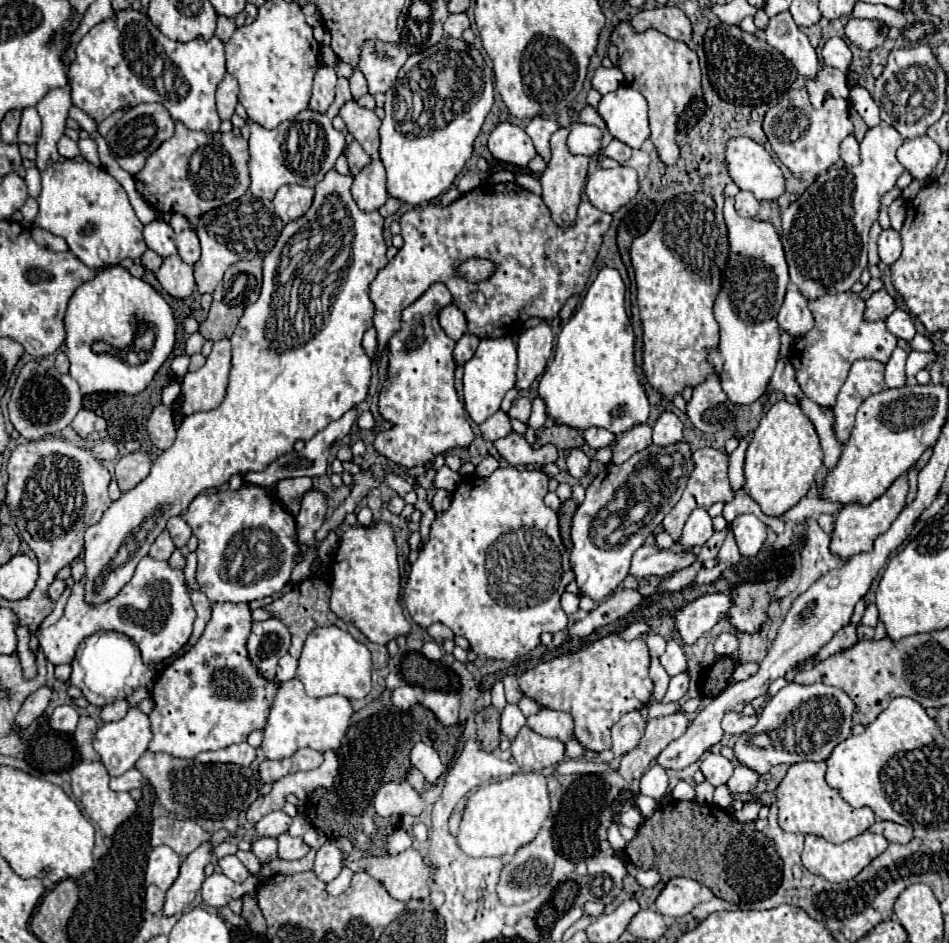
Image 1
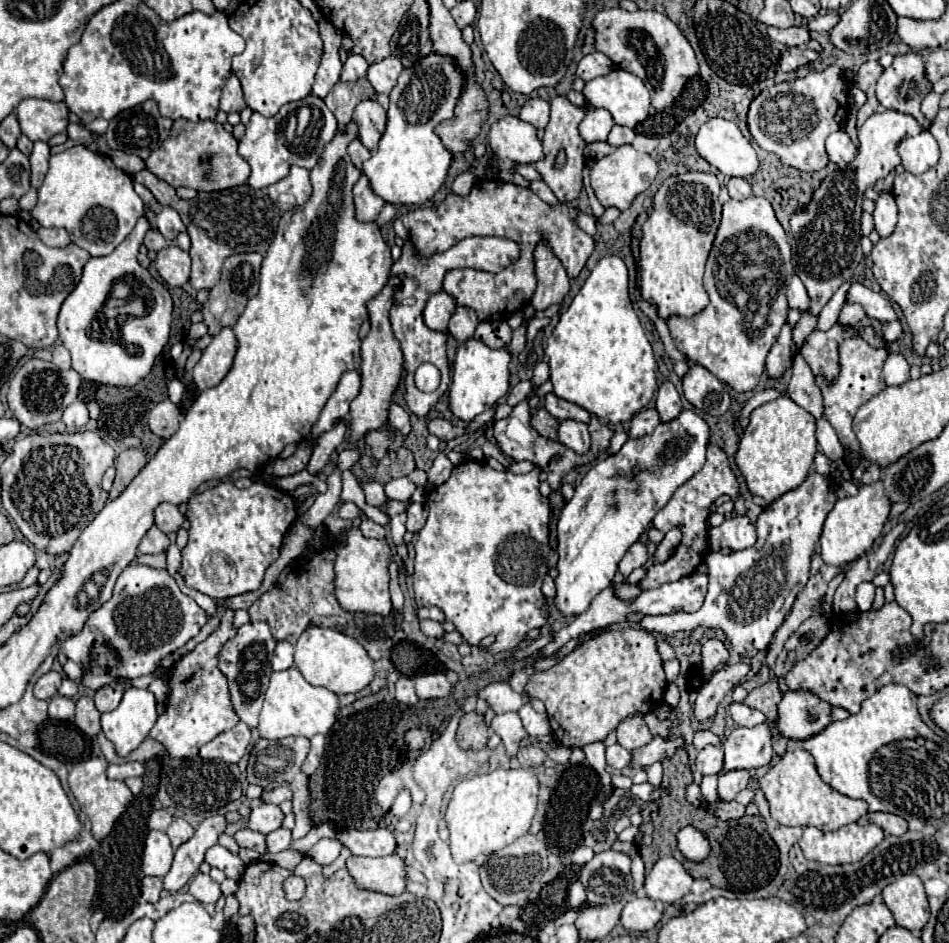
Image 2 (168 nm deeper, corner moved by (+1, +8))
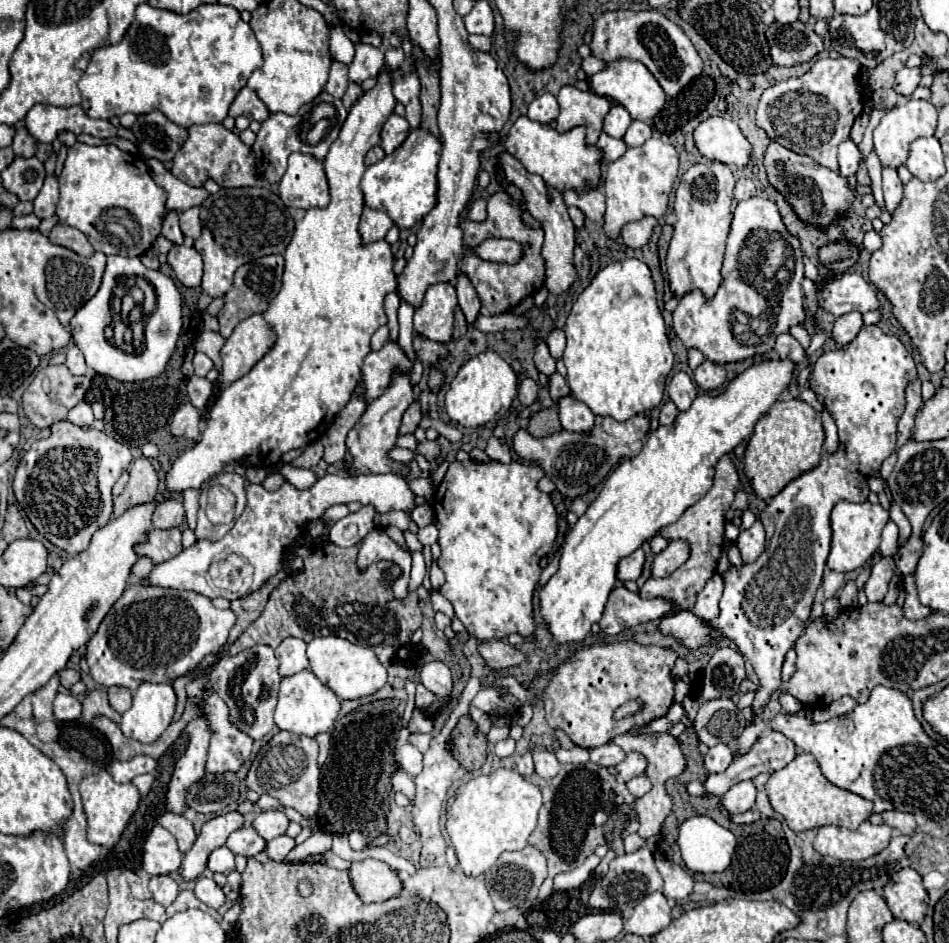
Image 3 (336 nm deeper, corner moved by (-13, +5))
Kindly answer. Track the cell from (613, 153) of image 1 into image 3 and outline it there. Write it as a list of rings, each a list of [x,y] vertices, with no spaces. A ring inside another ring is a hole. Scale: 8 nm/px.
[[[632,120],[628,132],[624,134],[624,142],[626,146],[642,146],[650,136],[652,136],[652,128],[646,122]]]

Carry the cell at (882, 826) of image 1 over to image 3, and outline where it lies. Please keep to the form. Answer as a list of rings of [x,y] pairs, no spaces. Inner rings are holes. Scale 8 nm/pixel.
[[[898,810],[882,812],[882,820],[884,820],[884,824],[896,828],[900,834],[912,834],[918,826],[912,814],[904,814],[904,812],[898,812]]]

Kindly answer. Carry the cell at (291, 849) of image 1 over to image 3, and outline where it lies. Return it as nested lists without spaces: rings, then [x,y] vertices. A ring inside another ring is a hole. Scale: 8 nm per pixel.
[[[284,834],[284,836],[278,836],[278,838],[274,838],[274,840],[270,840],[268,844],[266,844],[266,852],[268,852],[268,856],[272,858],[272,860],[284,860],[286,858],[286,854],[292,850],[296,846],[296,842],[294,842],[294,838],[290,838],[288,834]]]

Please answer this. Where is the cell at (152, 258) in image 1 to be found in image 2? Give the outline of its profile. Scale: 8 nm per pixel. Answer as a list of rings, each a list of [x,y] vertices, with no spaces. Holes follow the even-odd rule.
[[[150,229],[150,231],[146,233],[146,237],[144,237],[144,245],[146,245],[150,251],[160,251],[160,249],[164,249],[164,247],[170,245],[170,239],[166,239],[160,231]]]

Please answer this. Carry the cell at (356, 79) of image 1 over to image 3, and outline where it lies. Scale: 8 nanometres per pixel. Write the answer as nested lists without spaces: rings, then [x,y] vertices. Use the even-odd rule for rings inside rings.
[[[356,44],[354,62],[348,68],[350,68],[348,78],[352,82],[362,84],[364,80],[378,76],[378,72],[384,68],[384,54],[380,52],[380,48],[368,44]]]

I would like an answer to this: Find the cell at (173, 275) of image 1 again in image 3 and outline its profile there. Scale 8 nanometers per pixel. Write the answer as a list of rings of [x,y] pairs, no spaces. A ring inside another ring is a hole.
[[[174,246],[168,252],[168,264],[174,270],[176,278],[184,286],[188,286],[188,288],[200,286],[200,280],[202,280],[202,256],[194,248]]]

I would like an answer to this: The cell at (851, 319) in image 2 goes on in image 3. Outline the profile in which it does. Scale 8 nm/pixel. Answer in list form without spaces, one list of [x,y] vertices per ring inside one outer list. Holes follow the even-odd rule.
[[[850,312],[850,314],[844,314],[840,316],[836,322],[834,322],[834,330],[832,330],[832,338],[836,340],[836,344],[848,344],[852,342],[860,328],[864,326],[862,322],[862,314],[860,312]]]

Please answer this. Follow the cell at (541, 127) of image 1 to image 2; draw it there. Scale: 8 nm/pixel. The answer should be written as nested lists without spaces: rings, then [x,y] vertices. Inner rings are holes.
[[[540,97],[528,99],[522,105],[518,117],[526,123],[532,123],[536,129],[544,129],[548,123],[548,117],[550,117],[550,105],[548,105],[548,101],[544,101]]]

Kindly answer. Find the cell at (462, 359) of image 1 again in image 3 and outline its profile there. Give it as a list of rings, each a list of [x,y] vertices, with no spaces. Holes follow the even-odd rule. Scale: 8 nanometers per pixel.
[[[458,274],[456,294],[458,294],[458,304],[460,304],[460,308],[466,316],[466,322],[470,326],[474,326],[474,322],[480,316],[480,300],[478,300],[478,294],[476,294],[474,286],[470,284],[470,280],[464,274]]]

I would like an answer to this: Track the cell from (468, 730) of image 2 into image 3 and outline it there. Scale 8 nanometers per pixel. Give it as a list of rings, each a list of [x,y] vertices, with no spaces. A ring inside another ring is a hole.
[[[462,716],[458,726],[452,732],[452,746],[456,750],[456,758],[470,772],[482,768],[488,756],[488,738],[476,726],[470,716]]]

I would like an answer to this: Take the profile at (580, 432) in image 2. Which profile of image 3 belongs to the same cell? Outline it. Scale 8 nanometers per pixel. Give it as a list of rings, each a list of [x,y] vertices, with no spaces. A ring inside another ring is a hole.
[[[566,396],[558,402],[558,414],[562,428],[568,432],[590,432],[596,418],[584,402],[578,402],[572,396]]]

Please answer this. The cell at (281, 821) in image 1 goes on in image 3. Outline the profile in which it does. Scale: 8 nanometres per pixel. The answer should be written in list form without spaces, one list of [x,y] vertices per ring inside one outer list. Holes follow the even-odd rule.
[[[266,810],[256,816],[252,826],[264,840],[272,840],[276,836],[286,834],[288,824],[290,824],[290,820],[286,818],[286,814],[282,810]]]

